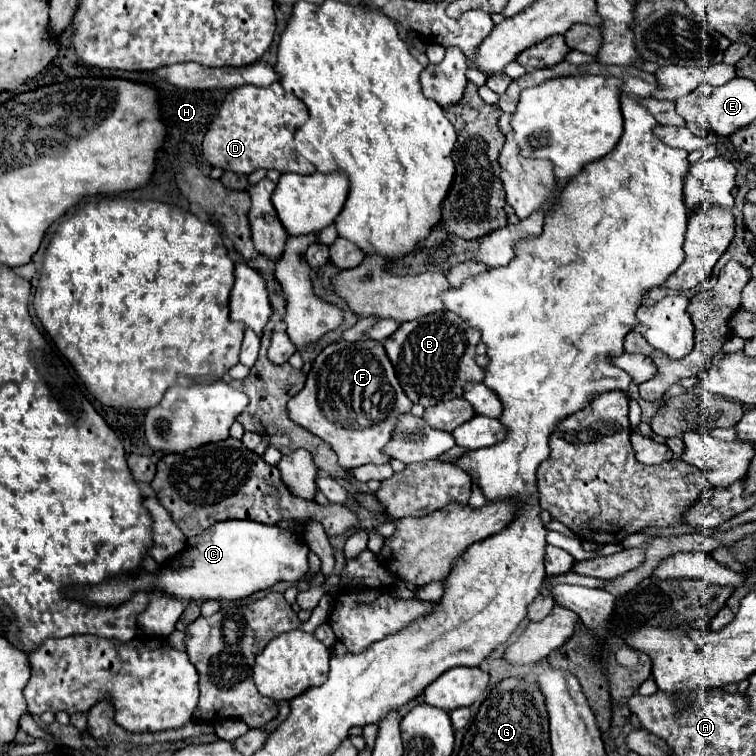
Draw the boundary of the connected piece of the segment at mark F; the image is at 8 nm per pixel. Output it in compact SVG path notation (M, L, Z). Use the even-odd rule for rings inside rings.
M373 339L327 345L315 357L303 391L287 405L291 421L327 441L347 471L367 463L389 463L383 447L389 443L399 415L411 413L411 407L383 345Z

